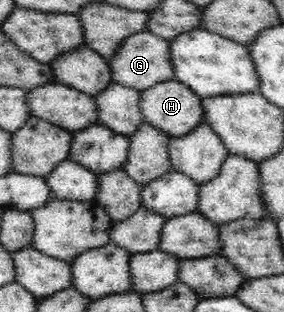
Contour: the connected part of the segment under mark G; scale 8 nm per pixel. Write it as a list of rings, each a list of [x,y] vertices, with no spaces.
[[[148,31],[129,35],[123,41],[123,45],[117,49],[117,53],[108,61],[113,82],[139,92],[145,91],[161,81],[173,81],[173,75],[175,75],[169,41]]]

